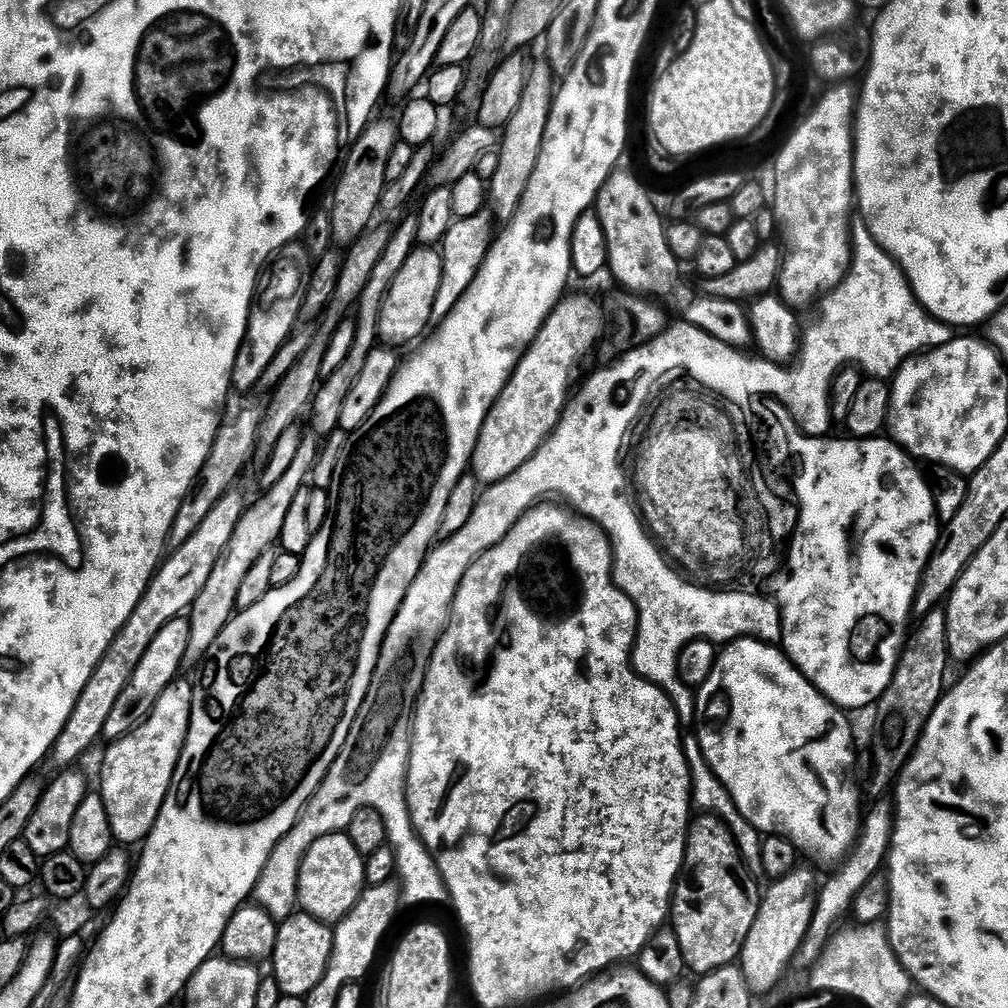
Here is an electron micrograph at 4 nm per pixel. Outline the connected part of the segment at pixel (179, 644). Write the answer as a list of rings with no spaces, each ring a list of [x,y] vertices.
[[[187,615],[166,622],[166,626],[162,626],[162,630],[158,630],[154,642],[150,642],[150,646],[146,646],[146,654],[142,654],[142,662],[138,662],[138,668],[128,679],[128,685],[122,690],[122,696],[118,698],[118,702],[114,702],[114,710],[110,710],[110,718],[106,718],[103,734],[105,741],[111,742],[120,736],[125,736],[151,714],[160,695],[181,673],[186,646],[189,645],[189,642],[190,622]]]

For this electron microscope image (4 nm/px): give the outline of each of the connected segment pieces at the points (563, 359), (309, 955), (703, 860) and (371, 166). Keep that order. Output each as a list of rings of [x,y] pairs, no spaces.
[[[570,296],[561,299],[550,313],[548,321],[532,340],[520,359],[520,365],[514,369],[502,394],[488,412],[470,465],[471,475],[481,485],[496,484],[502,478],[510,478],[514,470],[522,467],[543,446],[564,415],[570,396],[568,378],[572,367],[580,352],[592,347],[602,332],[602,316],[591,298]]]
[[[300,910],[288,917],[276,929],[276,945],[270,957],[271,971],[274,973],[281,993],[285,996],[308,997],[322,982],[328,963],[332,957],[332,938],[334,932],[329,925]]]
[[[711,814],[697,816],[688,826],[682,867],[688,880],[680,878],[675,882],[670,901],[670,927],[676,933],[678,946],[682,946],[687,971],[703,974],[739,961],[746,934],[750,934],[750,926],[758,918],[762,895],[724,821]]]
[[[386,120],[369,123],[355,144],[347,149],[342,167],[335,177],[336,189],[332,192],[332,240],[336,244],[351,246],[364,231],[377,219],[380,199],[384,193],[386,162],[390,160],[390,150],[398,142],[398,128]]]

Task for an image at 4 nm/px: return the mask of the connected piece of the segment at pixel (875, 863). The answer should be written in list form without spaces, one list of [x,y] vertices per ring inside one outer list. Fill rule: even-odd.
[[[880,798],[875,801],[872,809],[867,809],[866,815],[862,820],[862,827],[859,837],[850,853],[840,867],[835,869],[836,874],[829,878],[824,884],[824,889],[819,892],[814,900],[814,913],[812,924],[808,927],[808,934],[804,943],[800,945],[798,953],[802,961],[812,962],[821,953],[821,949],[829,941],[832,927],[848,910],[855,905],[858,890],[874,878],[874,874],[885,867],[888,850],[892,847],[892,830],[894,827],[894,804],[891,799]]]

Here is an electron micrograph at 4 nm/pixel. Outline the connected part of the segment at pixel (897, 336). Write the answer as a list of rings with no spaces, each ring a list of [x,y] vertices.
[[[859,218],[853,219],[852,222],[852,243],[852,267],[848,269],[844,281],[823,297],[824,309],[820,312],[820,321],[809,332],[807,329],[802,340],[802,352],[812,356],[816,364],[820,364],[820,356],[828,356],[828,360],[832,360],[832,364],[838,365],[839,368],[859,366],[869,377],[891,378],[895,376],[901,364],[911,360],[913,356],[949,344],[954,338],[954,332],[949,325],[933,318],[920,305],[903,270],[874,242],[864,221]]]

